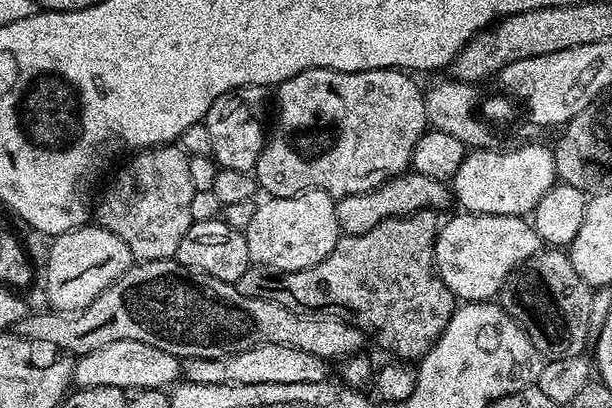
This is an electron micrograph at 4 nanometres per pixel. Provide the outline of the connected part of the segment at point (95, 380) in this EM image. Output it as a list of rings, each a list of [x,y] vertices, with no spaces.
[[[138,341],[107,343],[107,347],[99,347],[99,351],[80,354],[75,361],[75,385],[79,389],[87,387],[119,387],[123,390],[129,387],[165,389],[172,386],[182,373],[182,358]]]

